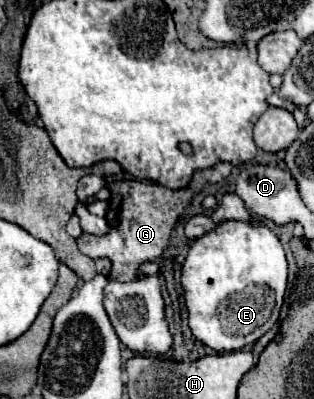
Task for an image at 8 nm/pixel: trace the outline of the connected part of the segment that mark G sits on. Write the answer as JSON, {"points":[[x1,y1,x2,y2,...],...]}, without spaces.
{"points":[[218,163,210,169,200,169,192,175,190,183,182,189,168,189,152,181,136,181,136,179,120,179,110,181,110,209,108,209,108,223,110,231,102,237,82,233,76,243,80,253,88,255,90,259,106,257,112,263,110,279,114,281,134,281,140,277,140,265,146,261,154,261,162,255,168,245,170,233,176,225,178,215,190,203,190,199,200,193,204,187,214,185,230,175,232,167,228,163]]}

